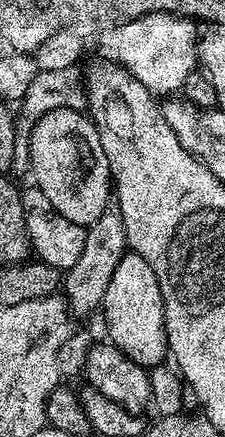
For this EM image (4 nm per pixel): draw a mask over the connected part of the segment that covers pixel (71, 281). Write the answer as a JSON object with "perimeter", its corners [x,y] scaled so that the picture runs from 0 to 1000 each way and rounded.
{"perimeter":[[[498,465],[453,492],[400,517],[387,517],[382,565],[364,565],[364,593],[329,613],[298,618],[276,634],[276,670],[324,719],[409,716],[449,705],[471,675],[471,657],[489,648],[489,629],[507,629],[507,611],[547,593],[569,570],[560,519],[542,510],[533,471]]]}

